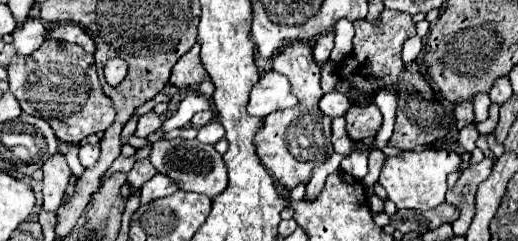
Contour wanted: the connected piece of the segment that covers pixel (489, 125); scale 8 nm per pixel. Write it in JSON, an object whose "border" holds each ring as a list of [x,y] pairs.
{"border":[[[492,103],[489,109],[489,118],[484,122],[475,122],[477,130],[481,134],[488,134],[492,132],[499,120],[499,106]]]}

